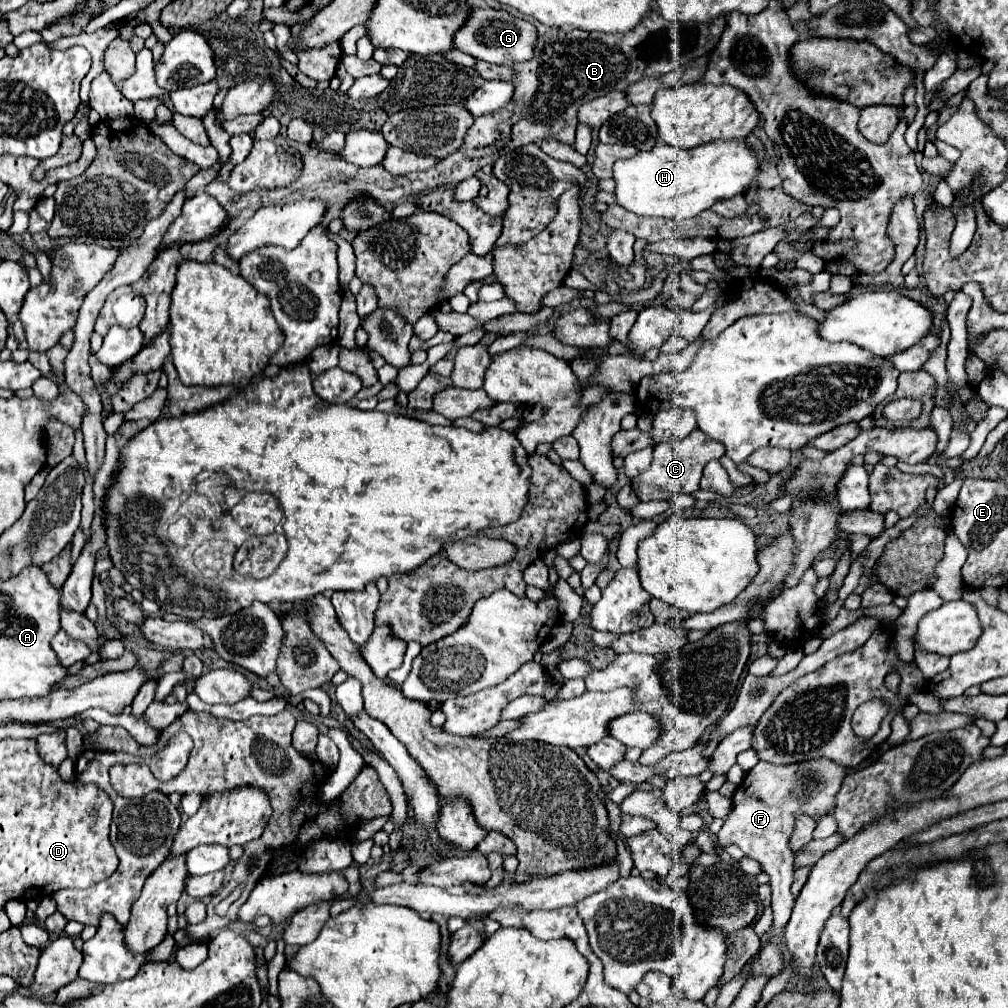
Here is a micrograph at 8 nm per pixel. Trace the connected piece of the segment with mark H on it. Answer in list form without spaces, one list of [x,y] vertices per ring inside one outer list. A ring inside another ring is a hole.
[[[744,140],[710,142],[694,150],[678,150],[668,142],[658,142],[648,152],[618,160],[612,166],[616,182],[616,204],[638,216],[662,216],[672,220],[694,218],[720,200],[742,194],[758,174],[758,160]]]

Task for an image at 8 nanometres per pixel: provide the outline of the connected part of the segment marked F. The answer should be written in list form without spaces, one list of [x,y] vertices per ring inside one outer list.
[[[820,758],[790,766],[776,766],[770,762],[758,762],[738,786],[734,794],[734,808],[724,822],[718,836],[718,846],[736,844],[748,858],[760,862],[762,872],[770,876],[772,888],[772,932],[776,936],[784,936],[786,922],[790,920],[794,908],[794,896],[790,892],[792,876],[794,876],[794,852],[788,846],[788,840],[794,830],[794,820],[798,814],[826,814],[836,804],[836,794],[840,790],[844,774],[844,766]]]

